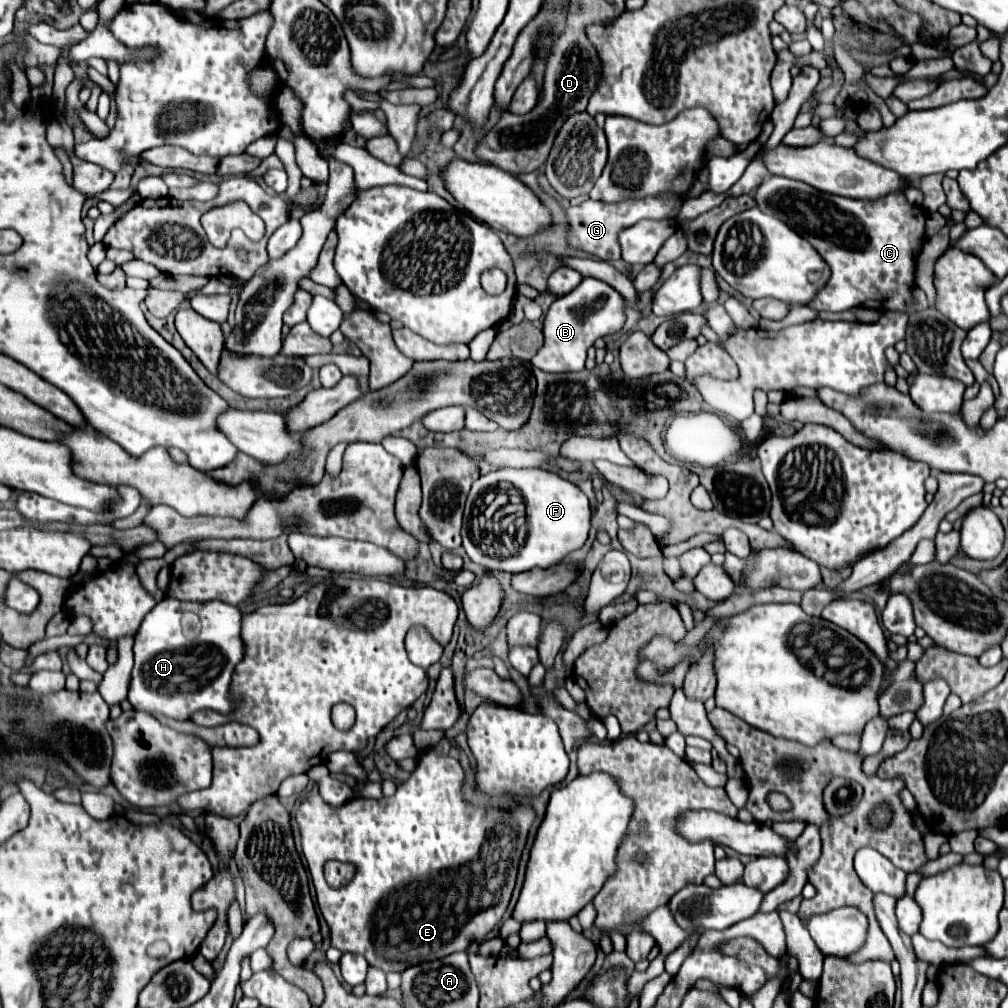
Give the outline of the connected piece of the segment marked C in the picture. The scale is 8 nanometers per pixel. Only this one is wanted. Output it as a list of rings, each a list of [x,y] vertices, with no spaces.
[[[771,177],[759,185],[755,199],[757,199],[757,207],[763,213],[785,221],[803,239],[807,239],[831,269],[829,281],[825,283],[825,287],[819,289],[817,297],[809,301],[807,307],[817,311],[847,311],[853,307],[867,307],[875,311],[899,311],[905,315],[917,311],[915,293],[913,293],[913,289],[917,287],[915,267],[923,243],[927,239],[927,229],[925,229],[927,215],[923,213],[923,207],[909,205],[903,193],[889,193],[875,201],[847,199],[817,191],[803,181],[795,181],[787,177]]]

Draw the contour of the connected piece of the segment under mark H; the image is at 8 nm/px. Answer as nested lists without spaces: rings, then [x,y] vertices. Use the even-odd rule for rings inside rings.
[[[171,597],[159,601],[135,635],[131,705],[137,711],[159,713],[177,721],[187,721],[203,709],[233,713],[237,707],[237,697],[231,697],[233,669],[245,657],[241,621],[243,613],[223,601],[185,603]]]

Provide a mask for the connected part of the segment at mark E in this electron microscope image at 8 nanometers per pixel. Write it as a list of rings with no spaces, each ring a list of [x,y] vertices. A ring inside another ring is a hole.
[[[429,747],[421,751],[419,765],[411,777],[397,787],[393,797],[353,797],[339,809],[331,809],[315,799],[315,795],[301,801],[295,821],[301,833],[301,849],[313,877],[317,903],[331,931],[331,947],[341,953],[359,953],[367,957],[369,965],[381,967],[385,973],[401,973],[421,961],[467,951],[469,941],[483,939],[495,929],[511,901],[521,853],[535,821],[535,809],[531,805],[511,809],[471,805],[463,797],[463,779],[465,771],[457,759]],[[523,811],[525,821],[521,817]],[[331,859],[355,867],[355,877],[339,889],[331,887],[323,875],[323,867]],[[427,899],[451,901],[427,903]]]

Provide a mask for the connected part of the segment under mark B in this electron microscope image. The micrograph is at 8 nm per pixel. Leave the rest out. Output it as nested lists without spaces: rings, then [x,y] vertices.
[[[583,279],[571,293],[557,297],[549,307],[543,323],[545,343],[531,359],[533,367],[547,371],[547,373],[565,373],[565,371],[583,371],[587,349],[593,345],[595,339],[603,335],[617,333],[625,323],[623,313],[623,299],[621,295],[603,281],[597,279]]]

